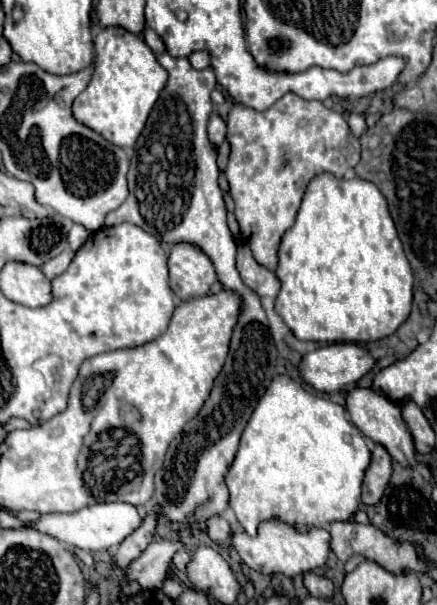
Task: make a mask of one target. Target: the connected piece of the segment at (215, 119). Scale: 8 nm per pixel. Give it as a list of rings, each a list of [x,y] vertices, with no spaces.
[[[216,112],[210,116],[210,122],[208,122],[208,138],[214,146],[220,146],[226,138],[226,122]]]

